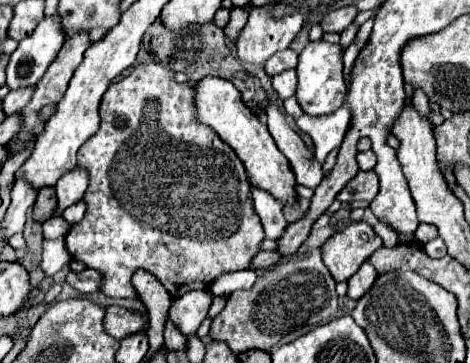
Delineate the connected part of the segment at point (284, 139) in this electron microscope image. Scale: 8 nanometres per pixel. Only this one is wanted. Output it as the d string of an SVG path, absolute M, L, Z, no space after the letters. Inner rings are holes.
M270 99L266 113L268 113L268 129L270 129L278 149L290 161L290 165L296 173L296 181L304 187L316 189L324 177L322 165L316 163L316 159L308 153L306 145L302 143L300 135L284 121L284 115L276 107L276 99Z

